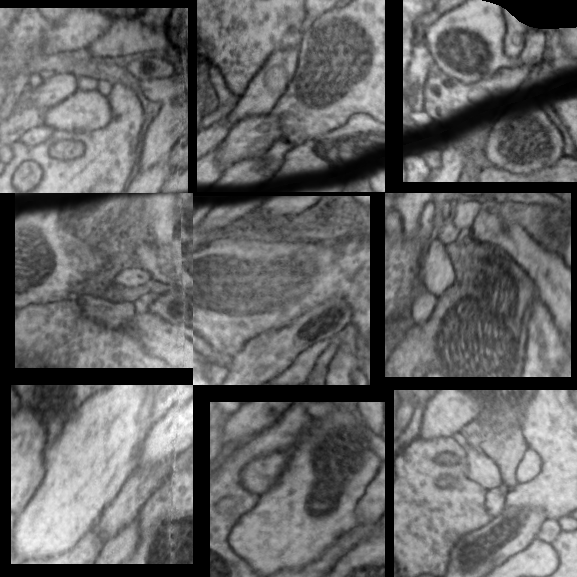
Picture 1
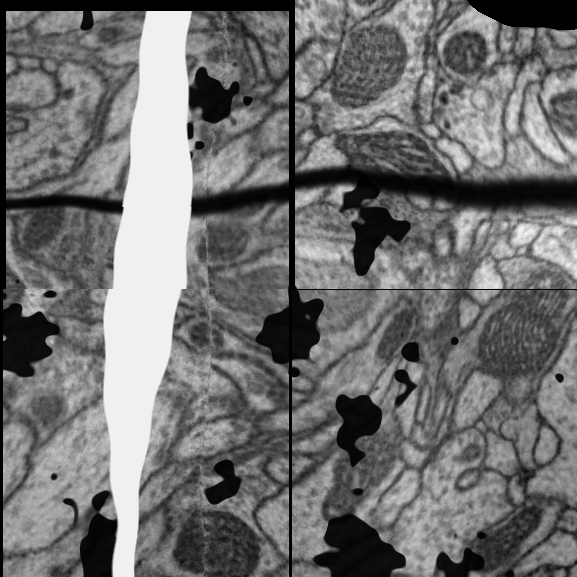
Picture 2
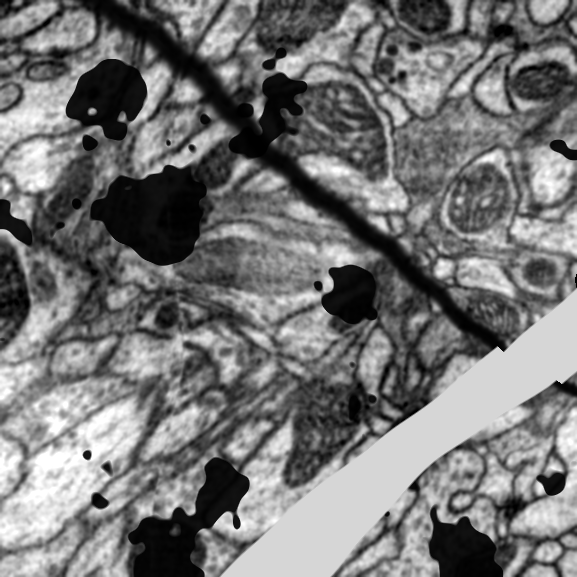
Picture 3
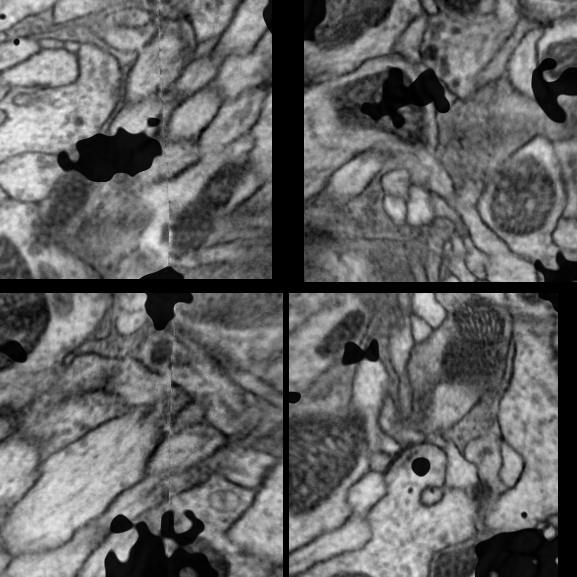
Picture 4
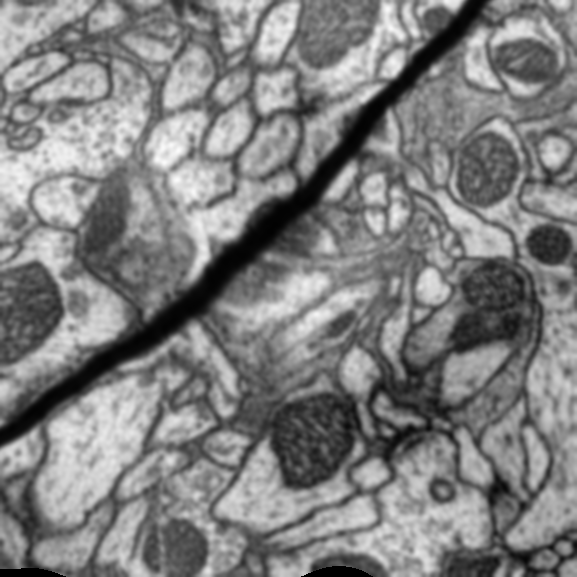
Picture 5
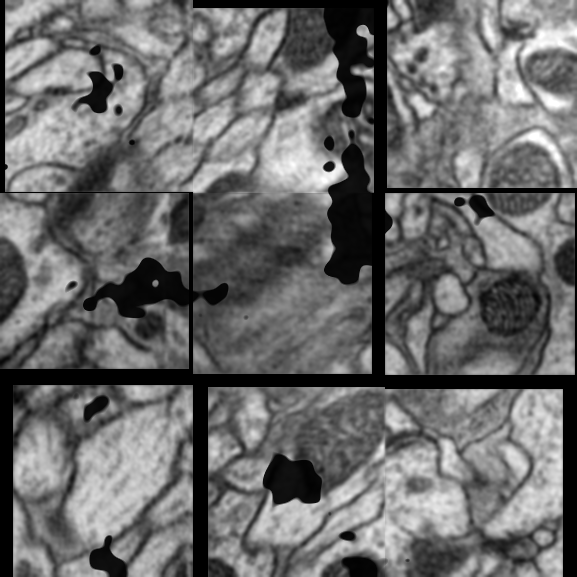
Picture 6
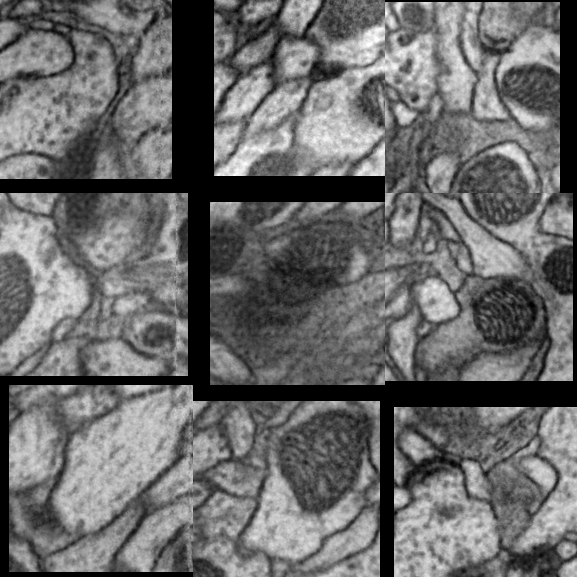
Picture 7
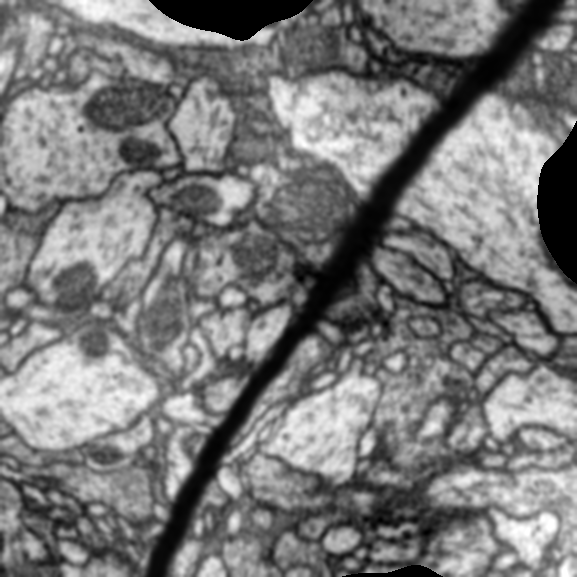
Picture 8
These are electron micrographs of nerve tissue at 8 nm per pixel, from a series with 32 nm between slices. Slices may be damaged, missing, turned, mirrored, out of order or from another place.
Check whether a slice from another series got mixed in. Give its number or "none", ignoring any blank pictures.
8

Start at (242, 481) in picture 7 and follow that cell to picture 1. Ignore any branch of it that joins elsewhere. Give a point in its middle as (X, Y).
(260, 476)

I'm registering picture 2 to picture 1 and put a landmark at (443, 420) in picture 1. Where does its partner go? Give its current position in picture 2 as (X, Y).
(469, 410)

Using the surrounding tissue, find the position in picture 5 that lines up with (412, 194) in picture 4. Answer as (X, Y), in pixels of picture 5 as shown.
(390, 199)

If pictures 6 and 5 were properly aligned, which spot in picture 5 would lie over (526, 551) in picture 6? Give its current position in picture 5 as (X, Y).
(547, 561)

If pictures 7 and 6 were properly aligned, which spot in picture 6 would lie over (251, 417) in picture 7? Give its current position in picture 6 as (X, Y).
(268, 408)

